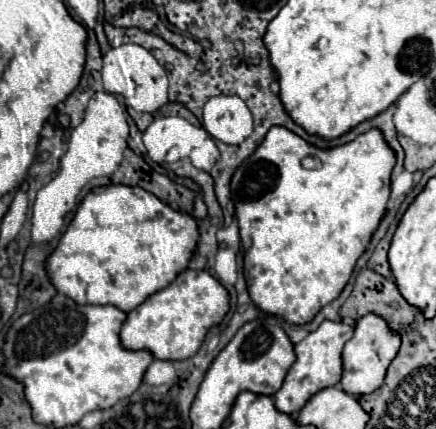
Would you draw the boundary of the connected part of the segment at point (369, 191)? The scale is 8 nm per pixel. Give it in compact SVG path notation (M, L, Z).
M270 128L260 148L236 168L230 182L234 218L244 248L242 272L256 308L274 314L288 324L306 324L318 314L318 310L340 296L352 276L356 260L366 250L384 216L394 164L396 154L376 128L332 150L310 146L286 128Z

